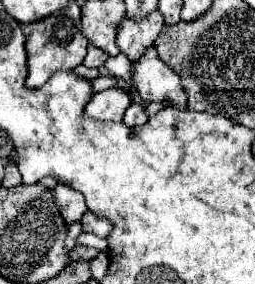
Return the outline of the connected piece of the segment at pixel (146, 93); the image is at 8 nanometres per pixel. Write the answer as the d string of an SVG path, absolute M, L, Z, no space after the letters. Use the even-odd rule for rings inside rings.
M153 47L147 49L147 53L137 63L133 63L133 85L145 103L165 101L167 107L187 111L187 95L183 93L179 75L159 61Z

